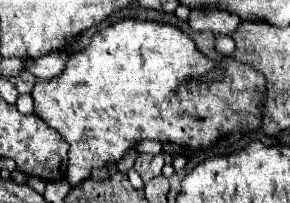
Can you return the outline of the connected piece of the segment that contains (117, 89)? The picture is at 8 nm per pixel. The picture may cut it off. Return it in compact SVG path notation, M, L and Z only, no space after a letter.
M127 18L93 34L89 46L69 58L59 78L49 82L39 80L31 92L35 114L69 142L67 182L79 186L89 178L91 168L119 162L125 152L141 140L171 142L181 148L197 150L211 146L221 136L259 130L265 104L265 78L253 66L225 58L225 78L213 82L211 72L217 66L219 64L205 56L185 32L171 24Z

